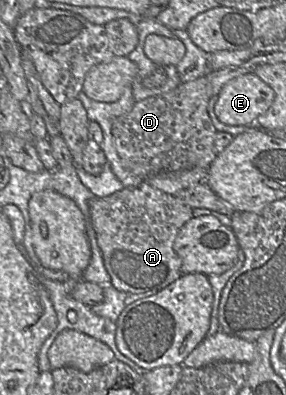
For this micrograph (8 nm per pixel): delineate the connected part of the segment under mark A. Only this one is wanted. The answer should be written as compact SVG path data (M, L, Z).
M143 181L140 186L124 187L106 197L93 197L88 205L88 224L101 250L110 283L118 291L160 291L183 274L173 245L179 230L193 218L193 208L182 199Z

